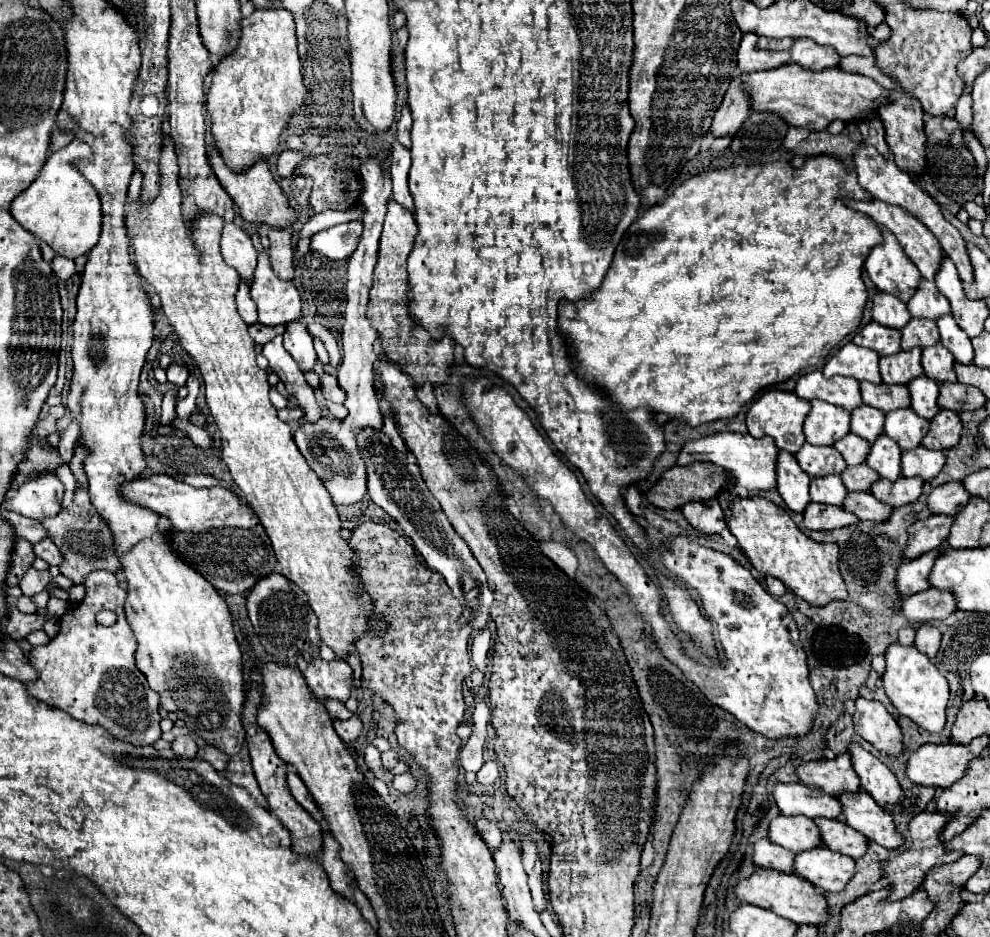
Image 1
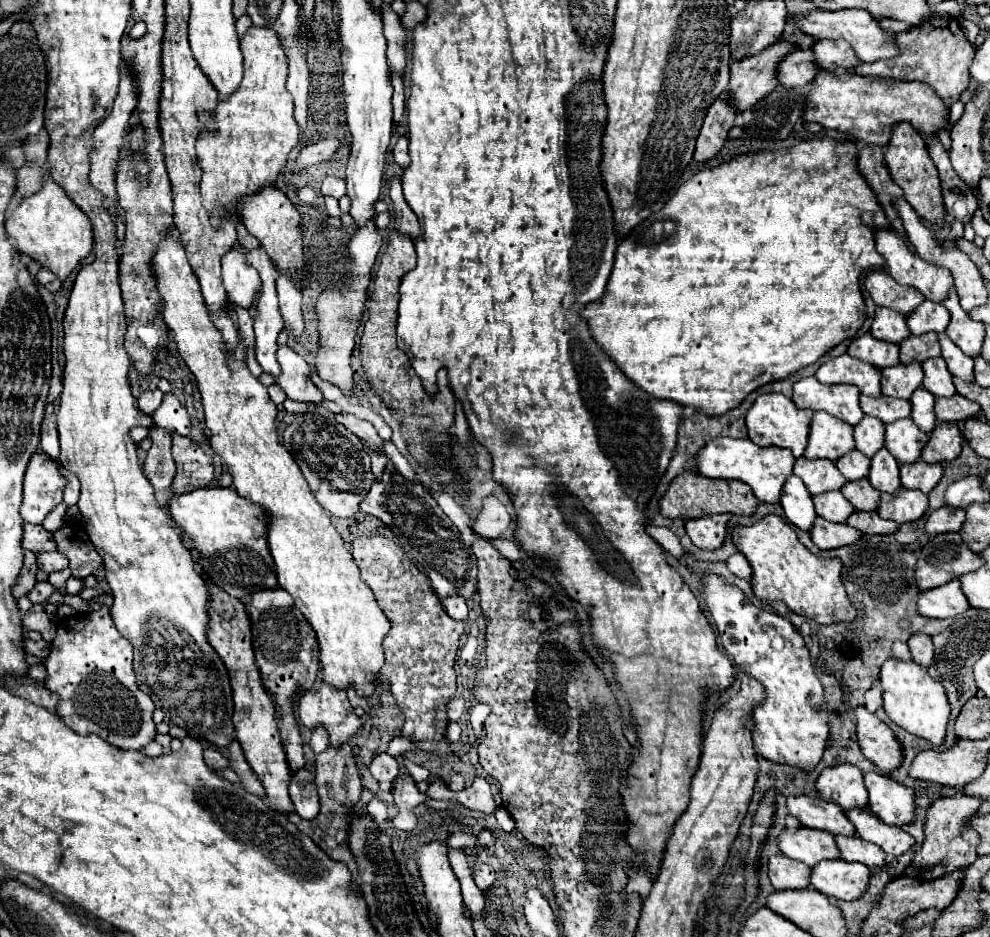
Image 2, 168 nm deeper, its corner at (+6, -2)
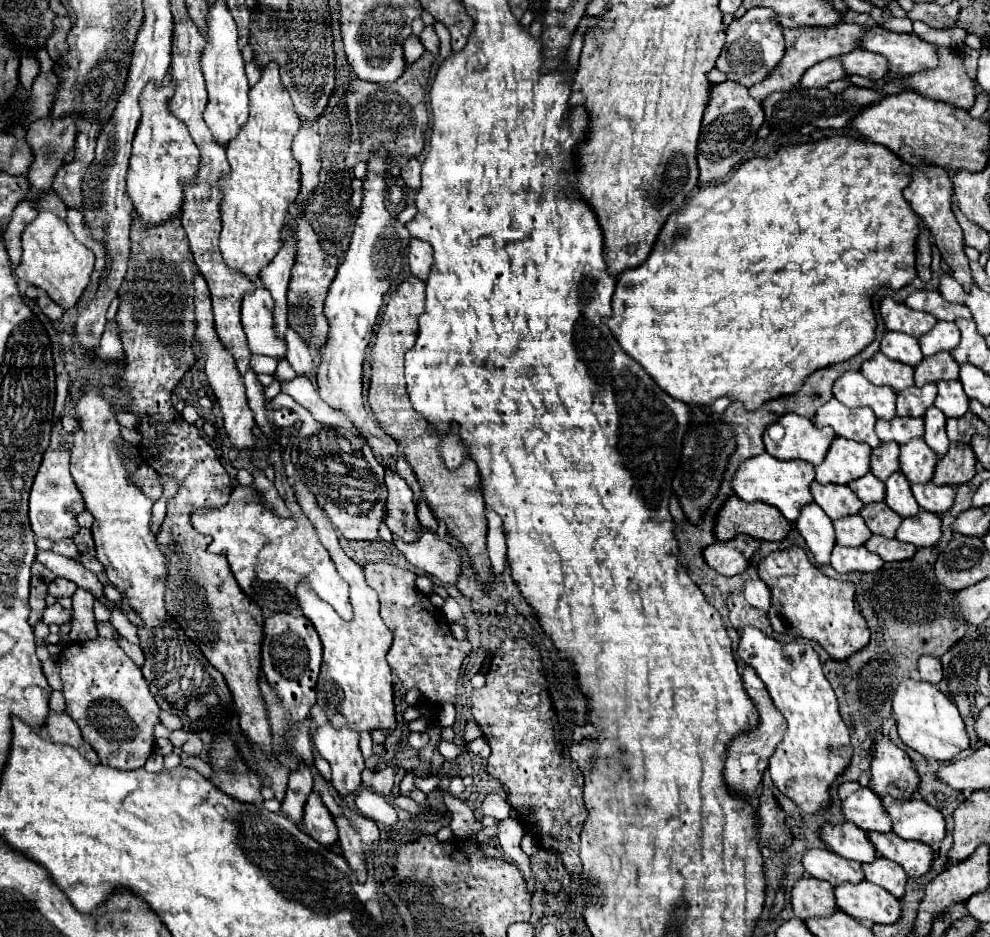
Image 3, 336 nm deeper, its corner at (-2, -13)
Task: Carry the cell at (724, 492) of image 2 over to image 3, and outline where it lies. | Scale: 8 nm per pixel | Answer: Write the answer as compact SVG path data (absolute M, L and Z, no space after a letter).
M731 495L719 511L715 523L717 541L729 541L737 535L749 535L759 541L783 541L793 529L793 523L771 505L745 503Z

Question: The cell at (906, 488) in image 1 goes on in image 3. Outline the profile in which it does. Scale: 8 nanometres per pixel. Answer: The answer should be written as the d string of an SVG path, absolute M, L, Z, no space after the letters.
M919 511L913 519L903 519L897 529L897 539L903 543L913 543L915 547L933 547L941 537L941 517Z

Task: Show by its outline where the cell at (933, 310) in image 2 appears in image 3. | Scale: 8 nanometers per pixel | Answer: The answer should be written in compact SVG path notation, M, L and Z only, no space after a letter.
M937 323L933 327L933 331L925 333L921 339L919 339L919 345L921 345L921 351L925 357L931 357L939 351L951 351L955 349L959 343L959 331L957 331L957 325L955 323Z

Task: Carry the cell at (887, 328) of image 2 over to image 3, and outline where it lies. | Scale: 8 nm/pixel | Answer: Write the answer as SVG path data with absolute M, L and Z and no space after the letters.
M895 331L885 333L885 337L881 341L881 353L893 361L901 361L911 367L919 365L923 359L923 353L919 349L919 341L909 335L895 333Z

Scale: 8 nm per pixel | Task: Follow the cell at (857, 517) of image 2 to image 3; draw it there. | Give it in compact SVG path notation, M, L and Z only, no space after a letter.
M873 535L869 539L869 543L865 543L865 547L879 555L883 561L907 561L915 555L917 547L915 545L909 545L909 543L901 543L897 539L881 539L879 535Z

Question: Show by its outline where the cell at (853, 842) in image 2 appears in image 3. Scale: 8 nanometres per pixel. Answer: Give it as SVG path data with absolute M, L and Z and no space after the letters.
M877 857L873 863L863 865L865 877L867 881L889 889L889 893L893 893L897 899L901 899L901 895L905 895L905 883L907 883L907 873L893 861L885 859L885 857Z

